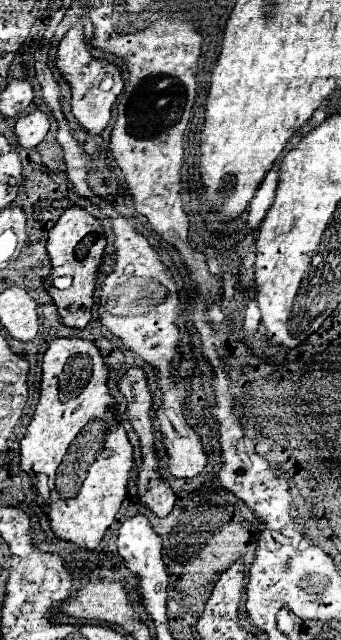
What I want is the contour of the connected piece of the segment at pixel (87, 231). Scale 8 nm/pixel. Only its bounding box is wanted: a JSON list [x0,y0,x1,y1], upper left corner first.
[47,206,107,328]

